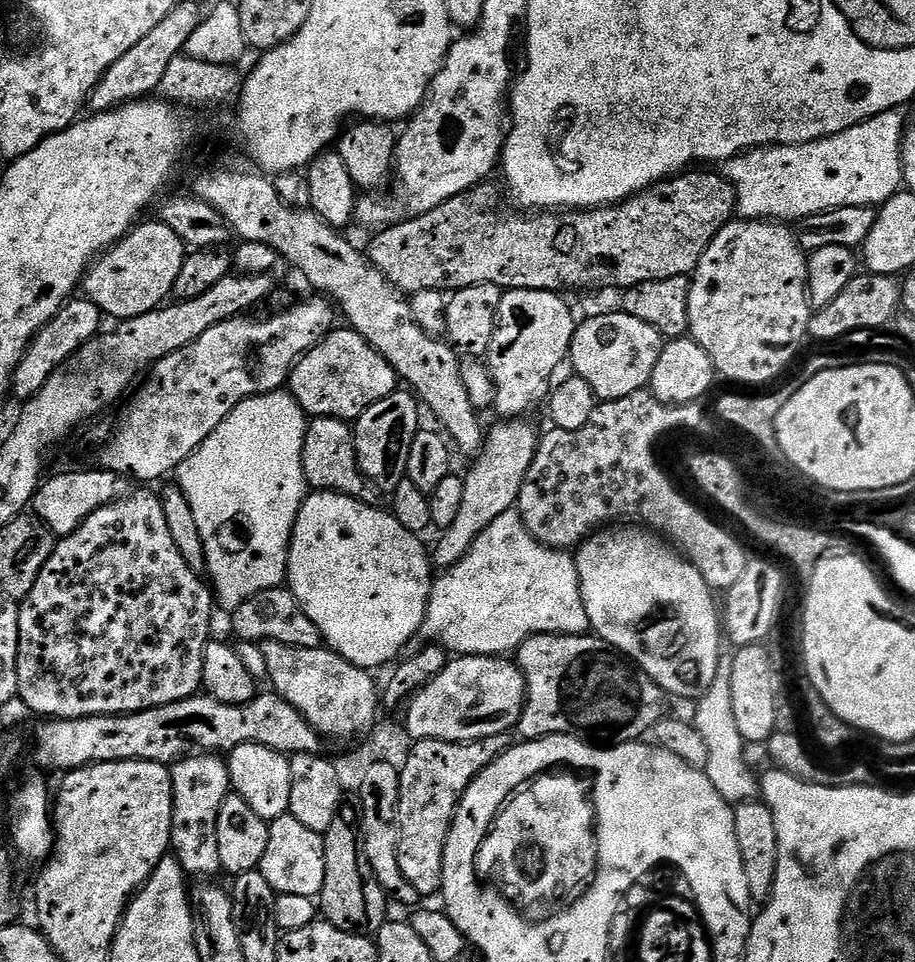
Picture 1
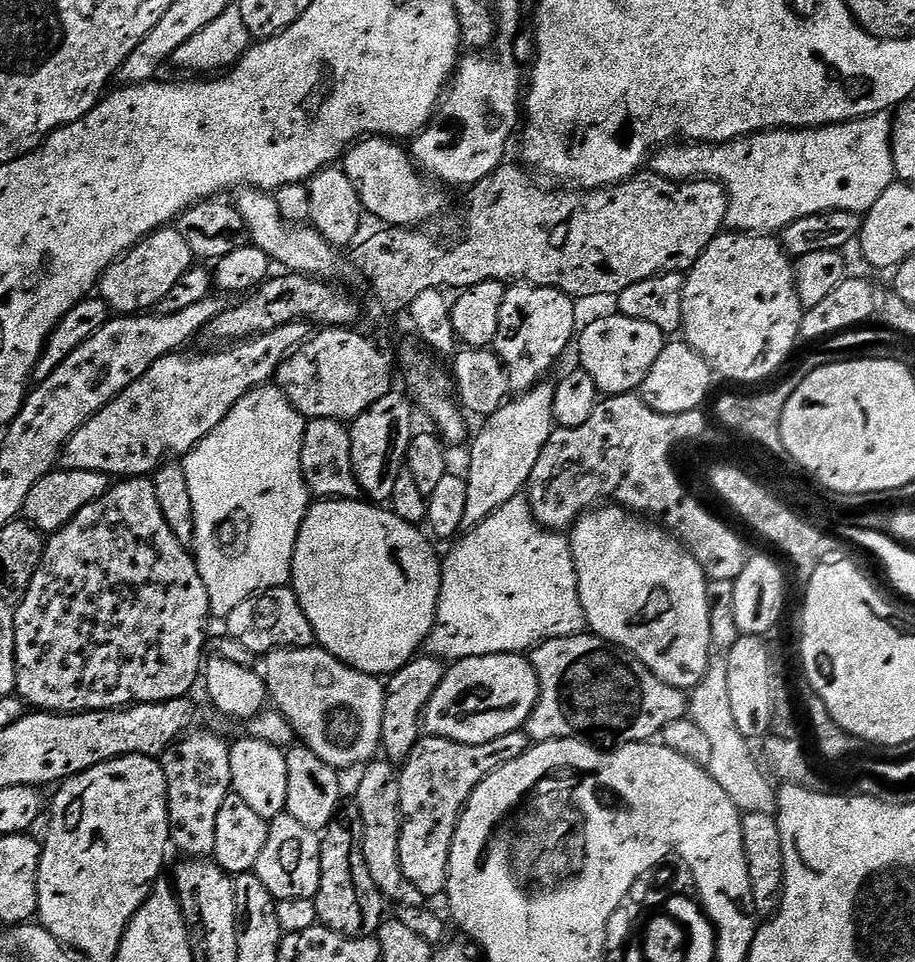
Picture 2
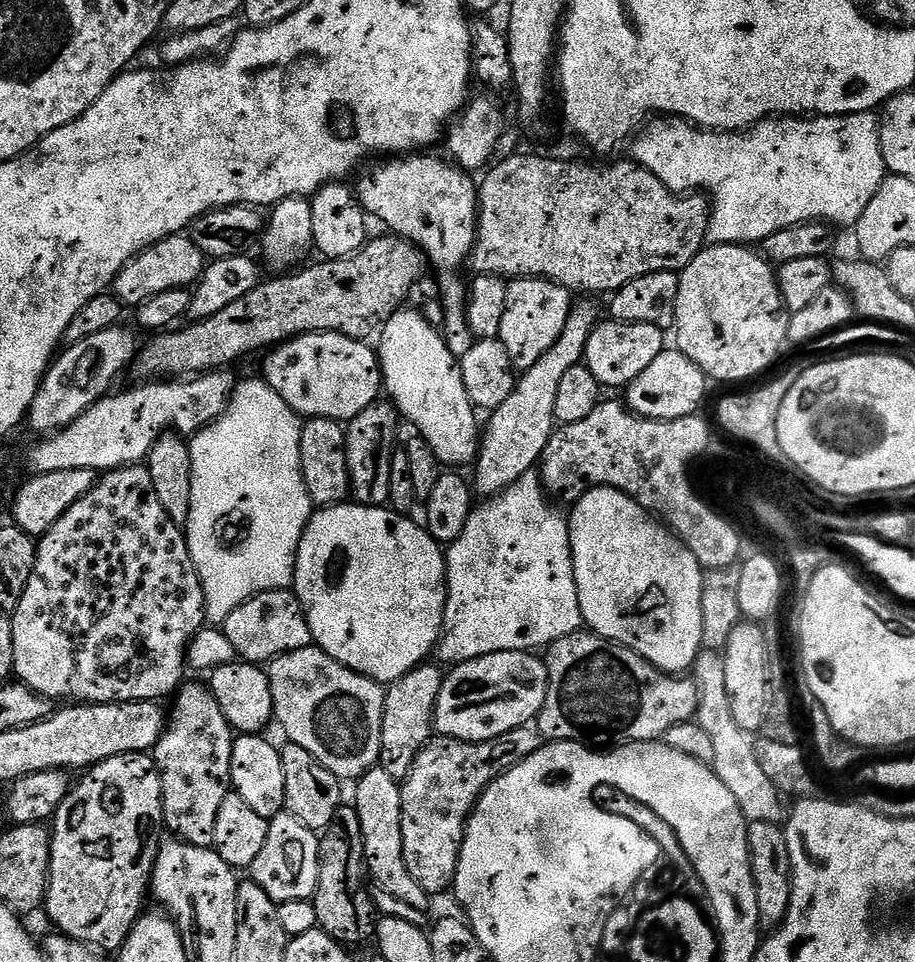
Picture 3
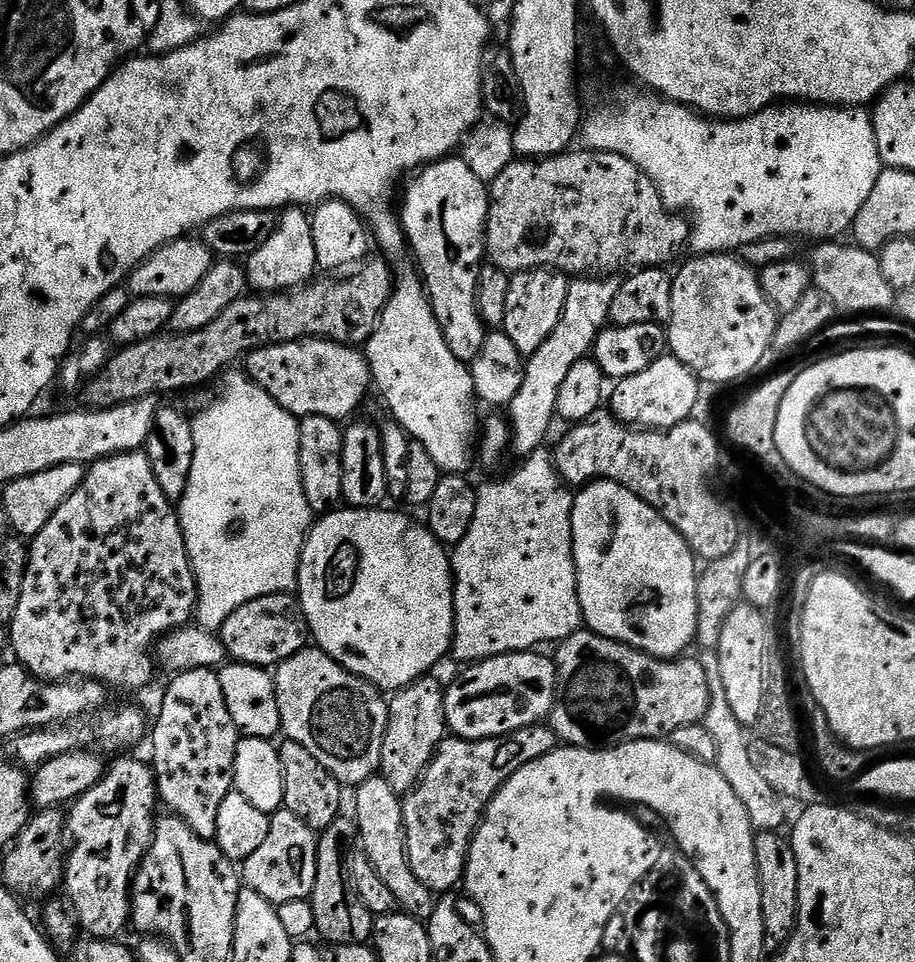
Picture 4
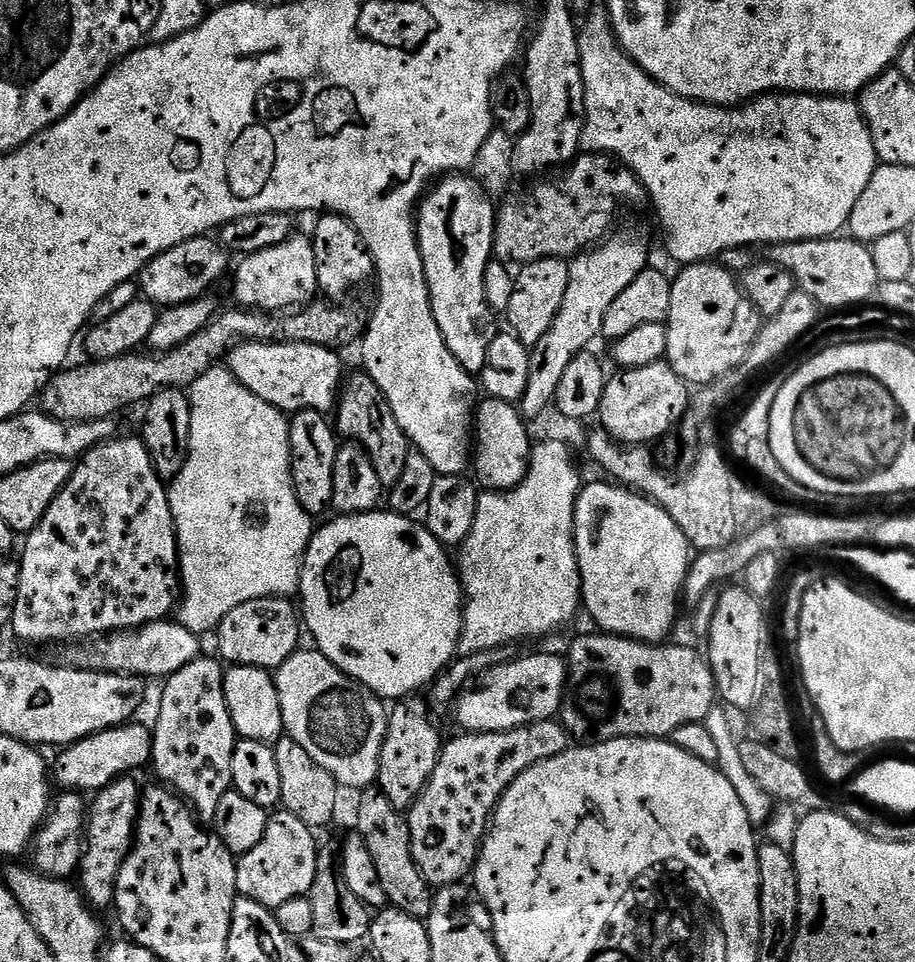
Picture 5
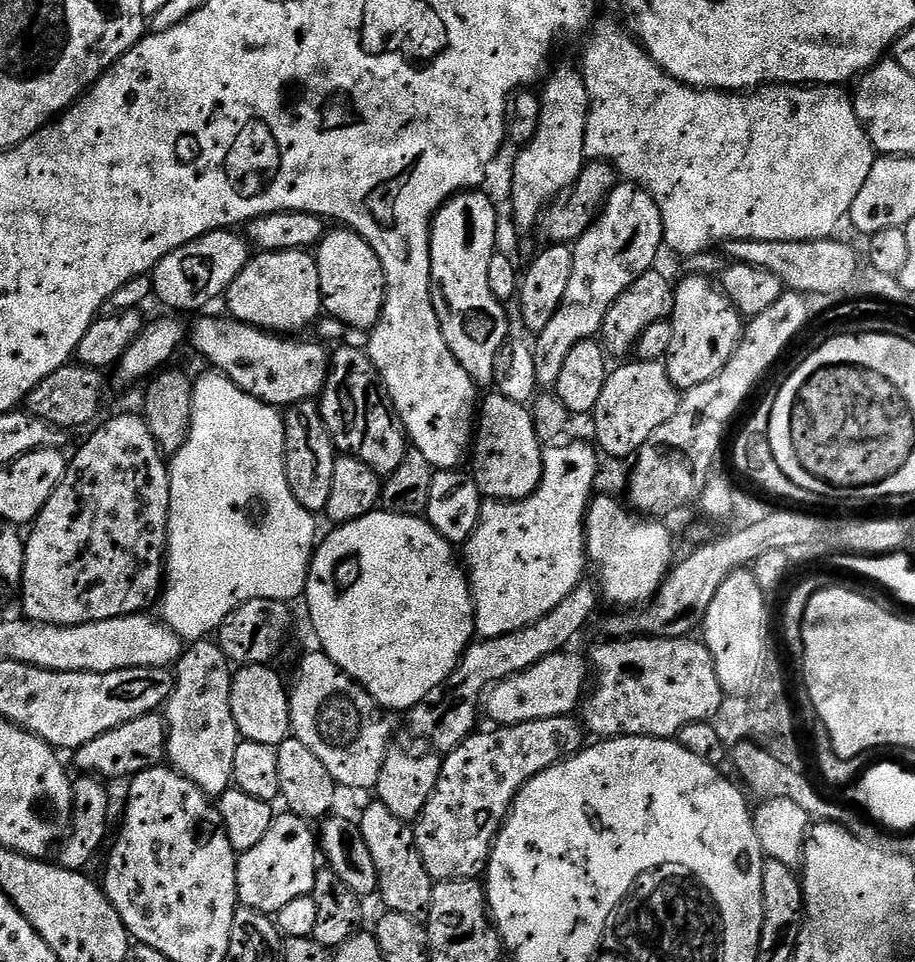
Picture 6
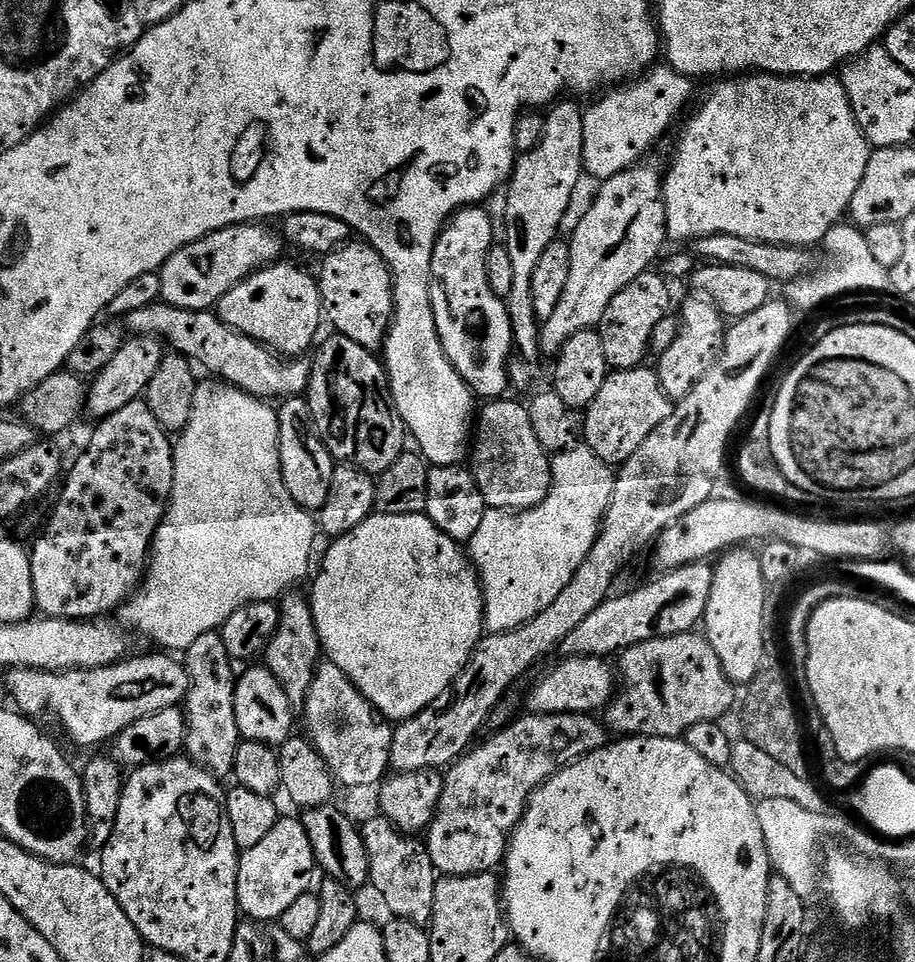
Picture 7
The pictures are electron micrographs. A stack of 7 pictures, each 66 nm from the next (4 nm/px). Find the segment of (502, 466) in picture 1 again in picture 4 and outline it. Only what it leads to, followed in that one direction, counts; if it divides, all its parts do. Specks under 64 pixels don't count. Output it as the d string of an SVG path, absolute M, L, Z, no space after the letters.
M576 278L569 283L566 294L566 306L562 310L562 318L558 318L558 326L550 333L550 338L534 350L534 354L527 357L524 365L524 381L519 387L518 394L514 400L507 404L506 419L512 429L512 442L510 445L513 453L517 452L520 458L529 456L533 450L545 443L544 435L548 432L552 420L556 416L556 403L558 402L558 390L562 390L562 381L566 379L566 373L574 367L574 362L585 359L593 351L596 338L604 331L609 323L610 302L614 302L618 284L612 278Z

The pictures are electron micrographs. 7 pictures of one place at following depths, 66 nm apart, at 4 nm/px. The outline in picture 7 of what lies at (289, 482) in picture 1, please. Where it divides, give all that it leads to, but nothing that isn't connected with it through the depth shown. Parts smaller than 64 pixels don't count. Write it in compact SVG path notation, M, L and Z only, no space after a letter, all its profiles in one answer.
M204 382L197 383L196 393L194 394L194 406L192 407L192 413L190 414L190 422L185 426L183 432L179 433L178 439L174 444L174 455L176 461L174 462L174 482L172 483L172 499L168 501L168 510L164 513L164 521L158 526L156 531L156 537L152 540L152 551L150 553L150 559L146 565L146 575L144 583L140 585L137 592L129 596L118 609L118 617L120 616L119 623L123 625L125 629L137 628L144 636L149 636L156 644L161 644L161 649L164 650L176 650L172 648L180 648L180 650L187 650L197 638L202 638L202 634L207 632L214 632L224 627L226 618L230 618L230 614L234 614L234 610L238 610L242 606L247 604L253 604L259 600L271 600L273 602L279 601L281 597L289 591L288 588L291 584L296 584L299 580L307 581L308 567L312 564L312 547L316 544L316 536L318 537L318 524L314 519L313 513L307 512L302 506L298 506L298 502L294 502L294 498L290 498L290 494L286 490L286 482L282 482L282 470L280 469L280 417L275 407L271 408L271 403L265 402L259 396L251 396L249 392L241 392L240 389L231 387L223 382L212 382L216 384L204 384Z

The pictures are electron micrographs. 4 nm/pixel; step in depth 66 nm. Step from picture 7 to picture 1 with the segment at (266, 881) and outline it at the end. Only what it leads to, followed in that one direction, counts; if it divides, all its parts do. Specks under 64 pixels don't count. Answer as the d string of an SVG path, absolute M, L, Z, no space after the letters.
M291 814L279 816L268 825L266 854L262 858L258 871L270 882L277 894L302 894L319 897L323 888L323 875L326 874L324 861L324 836L314 830L306 830L298 818Z

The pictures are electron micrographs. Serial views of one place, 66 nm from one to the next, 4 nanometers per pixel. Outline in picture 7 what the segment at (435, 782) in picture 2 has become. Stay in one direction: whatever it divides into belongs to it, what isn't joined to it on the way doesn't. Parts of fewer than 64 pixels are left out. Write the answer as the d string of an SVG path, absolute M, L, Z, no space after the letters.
M586 712L524 714L496 730L481 748L469 748L451 765L443 773L442 798L438 798L438 810L426 833L430 862L437 873L477 876L499 869L528 799L555 772L609 743L609 729L596 719Z

